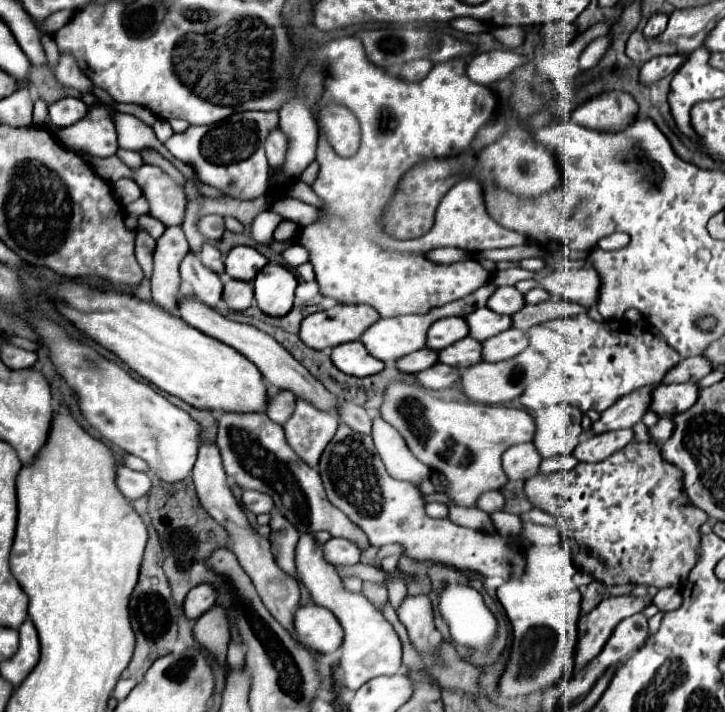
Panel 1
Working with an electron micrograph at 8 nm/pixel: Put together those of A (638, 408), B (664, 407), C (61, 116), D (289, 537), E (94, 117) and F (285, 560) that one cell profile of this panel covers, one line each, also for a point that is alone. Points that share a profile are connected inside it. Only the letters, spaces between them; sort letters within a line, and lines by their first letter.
A
B
C
D F
E

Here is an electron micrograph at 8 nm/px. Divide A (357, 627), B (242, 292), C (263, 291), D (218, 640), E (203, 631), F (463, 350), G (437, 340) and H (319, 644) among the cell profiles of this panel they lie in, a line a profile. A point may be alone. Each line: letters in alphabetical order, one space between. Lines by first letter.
A
B
C
D E
F
G
H

